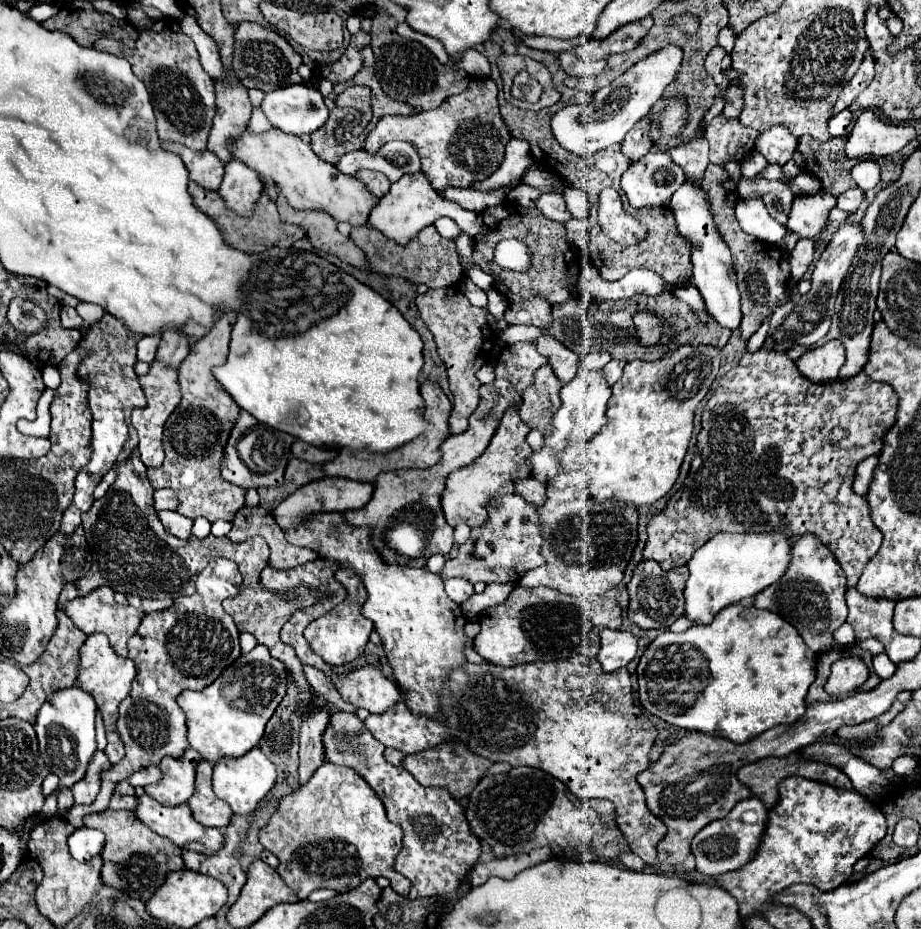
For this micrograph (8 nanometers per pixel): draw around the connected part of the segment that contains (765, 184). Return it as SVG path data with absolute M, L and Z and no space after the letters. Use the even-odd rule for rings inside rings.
M760 177L758 181L754 181L754 189L756 189L756 193L772 195L772 217L780 225L786 225L788 213L790 213L792 201L794 201L794 195L788 189L788 185L782 181L766 181Z

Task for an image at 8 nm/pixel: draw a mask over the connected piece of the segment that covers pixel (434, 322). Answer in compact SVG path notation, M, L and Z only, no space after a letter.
M456 287L430 289L428 293L418 295L416 305L426 327L432 331L438 345L438 355L446 365L450 391L454 395L454 409L448 417L448 431L450 435L456 435L458 431L464 431L468 427L468 417L480 401L478 389L482 383L476 379L476 371L484 365L486 355L492 347L492 329L486 321L488 311L474 307Z

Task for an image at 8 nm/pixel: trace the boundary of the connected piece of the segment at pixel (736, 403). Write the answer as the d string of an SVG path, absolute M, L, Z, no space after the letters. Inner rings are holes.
M758 349L756 353L744 353L744 357L738 361L738 365L734 365L720 381L718 387L714 391L714 395L708 399L704 411L702 411L702 431L698 435L698 443L696 443L696 451L694 451L694 459L690 465L690 473L684 479L682 487L678 489L678 493L674 493L668 499L666 509L652 517L652 521L648 523L648 541L646 547L642 551L644 559L654 559L660 563L660 567L664 571L670 571L674 567L682 567L690 561L690 557L694 555L694 551L708 539L712 539L716 533L784 533L786 537L794 539L806 533L814 533L834 555L834 559L840 563L844 575L846 575L846 587L854 587L860 579L860 573L864 569L864 565L878 553L880 545L882 545L882 533L876 529L876 525L872 523L870 517L870 507L866 497L860 497L852 491L852 481L854 481L854 471L856 465L870 457L880 453L882 449L882 437L886 435L886 431L894 425L896 421L896 405L898 405L898 397L894 393L894 389L886 383L878 383L872 381L870 377L866 377L866 373L858 373L852 379L838 379L834 383L810 383L806 377L800 375L798 367L794 361L788 359L786 353L778 353L778 351L764 351Z

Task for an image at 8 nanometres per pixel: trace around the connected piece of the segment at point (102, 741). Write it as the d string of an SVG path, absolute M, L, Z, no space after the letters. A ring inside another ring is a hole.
M98 710L96 713L95 727L96 727L96 743L97 749L103 751L106 747L106 734L104 723L102 723L102 715Z

